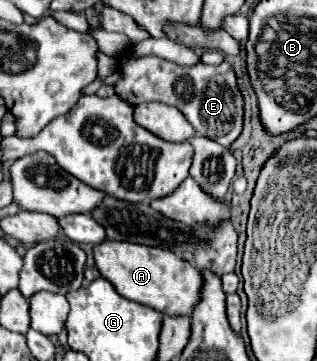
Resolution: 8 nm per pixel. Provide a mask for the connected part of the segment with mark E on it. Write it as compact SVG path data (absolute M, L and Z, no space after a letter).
M126 53L120 55L120 69L124 79L116 83L116 93L130 105L160 101L174 105L184 113L198 135L204 135L224 147L230 147L242 133L244 121L244 99L236 83L234 67L228 61L220 65L196 63L192 67L182 67L160 57L140 57L128 59Z

